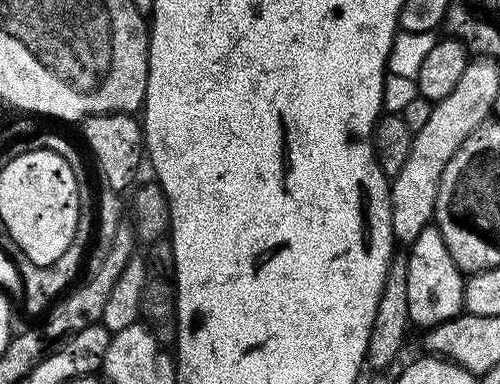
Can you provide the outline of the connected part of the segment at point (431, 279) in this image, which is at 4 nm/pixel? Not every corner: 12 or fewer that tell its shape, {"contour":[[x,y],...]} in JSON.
{"contour":[[432,223],[408,263],[408,315],[425,331],[463,312],[467,278]]}

